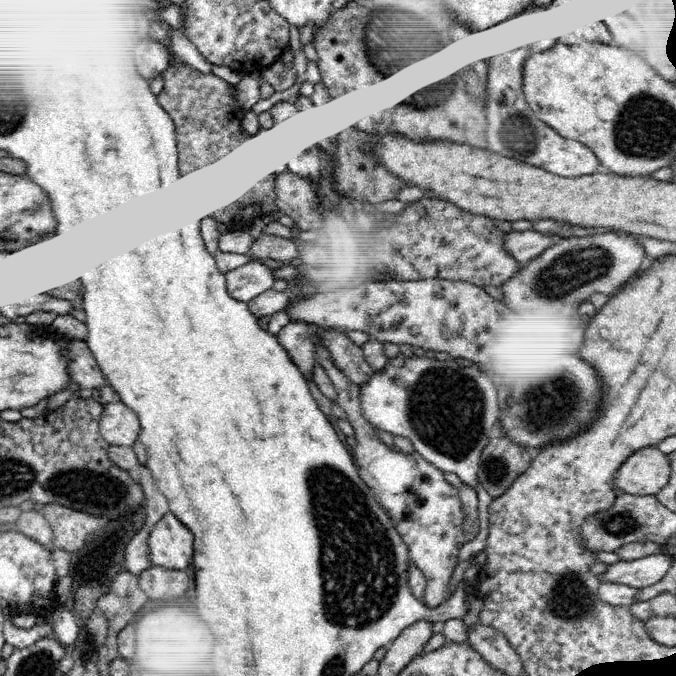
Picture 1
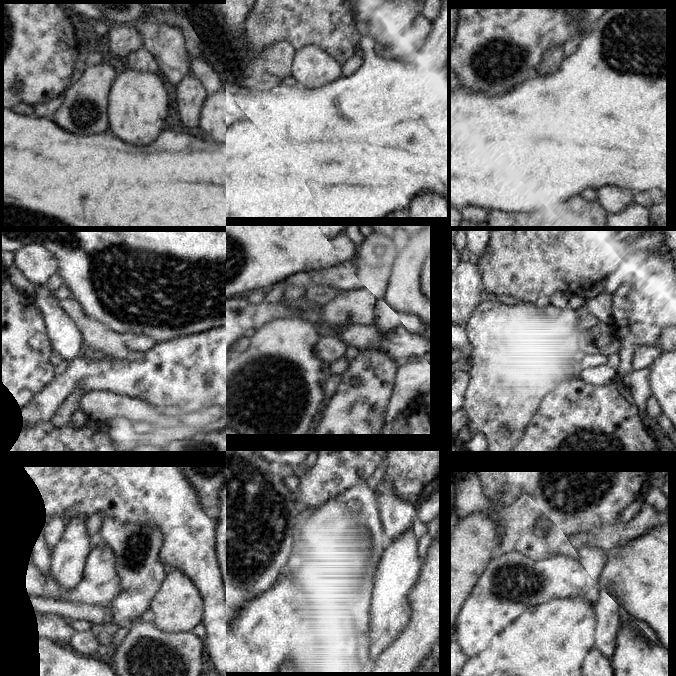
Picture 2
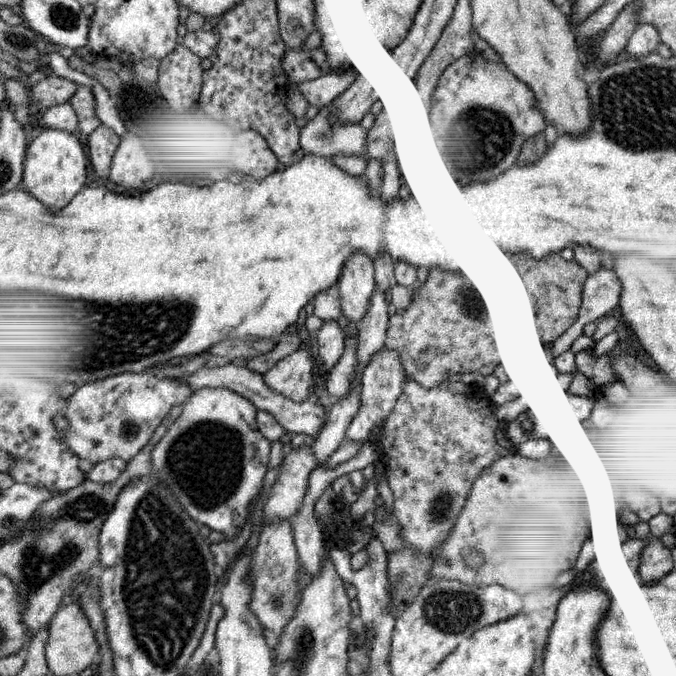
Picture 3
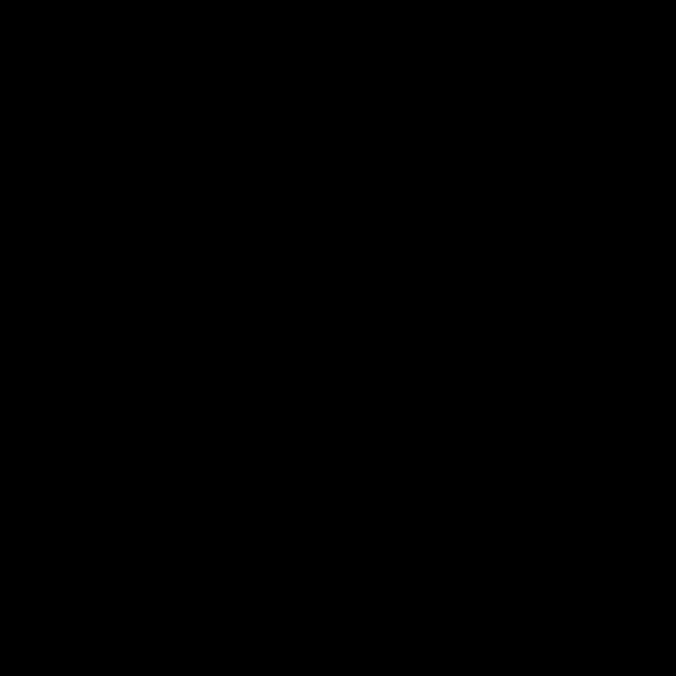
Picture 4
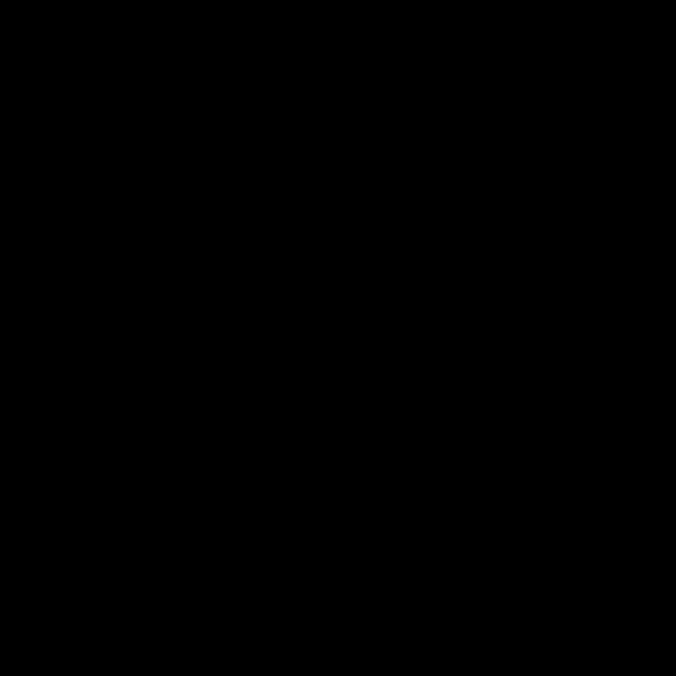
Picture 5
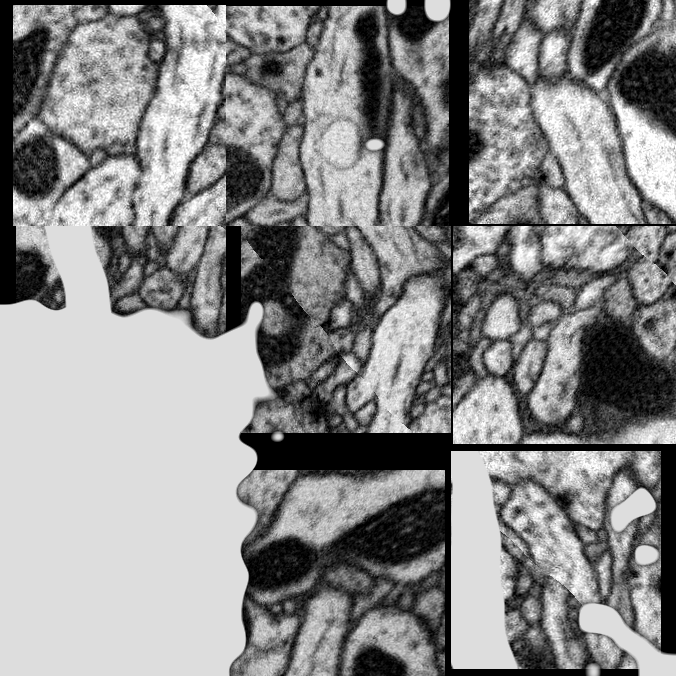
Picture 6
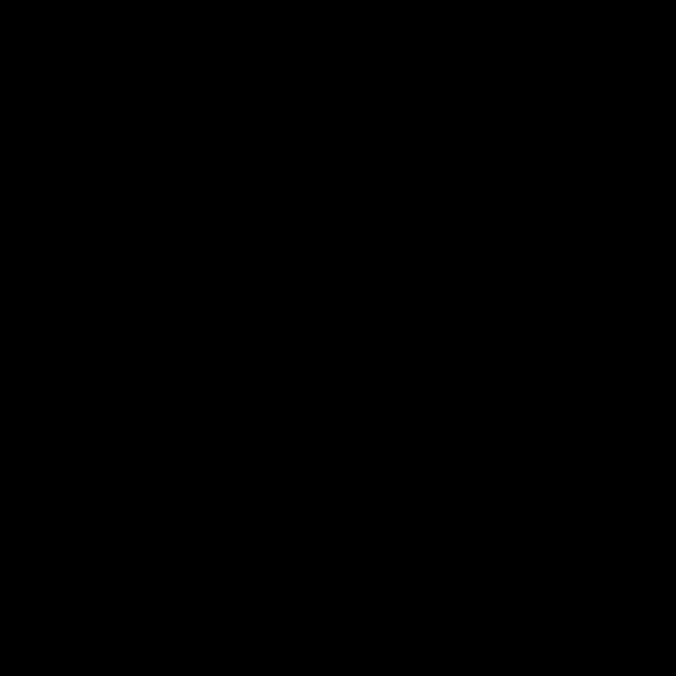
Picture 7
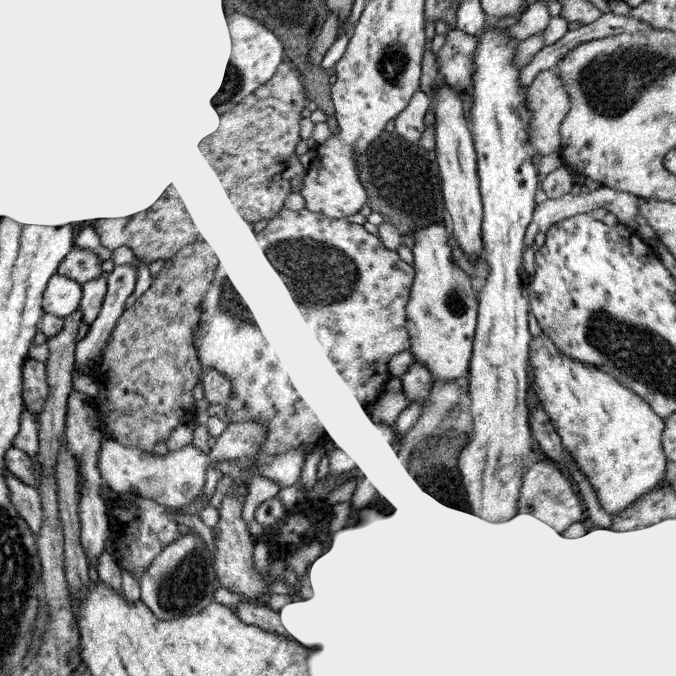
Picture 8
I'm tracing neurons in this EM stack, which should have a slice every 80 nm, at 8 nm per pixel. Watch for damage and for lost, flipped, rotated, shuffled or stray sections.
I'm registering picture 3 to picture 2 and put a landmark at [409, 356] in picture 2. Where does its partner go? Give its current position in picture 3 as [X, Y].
[332, 430]

